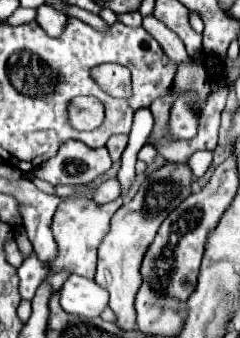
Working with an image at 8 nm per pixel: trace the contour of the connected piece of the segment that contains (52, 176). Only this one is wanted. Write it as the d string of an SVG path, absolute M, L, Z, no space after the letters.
M68 140L58 148L56 156L34 170L34 176L54 186L88 184L96 176L110 170L112 160L106 148L90 148L80 140Z

